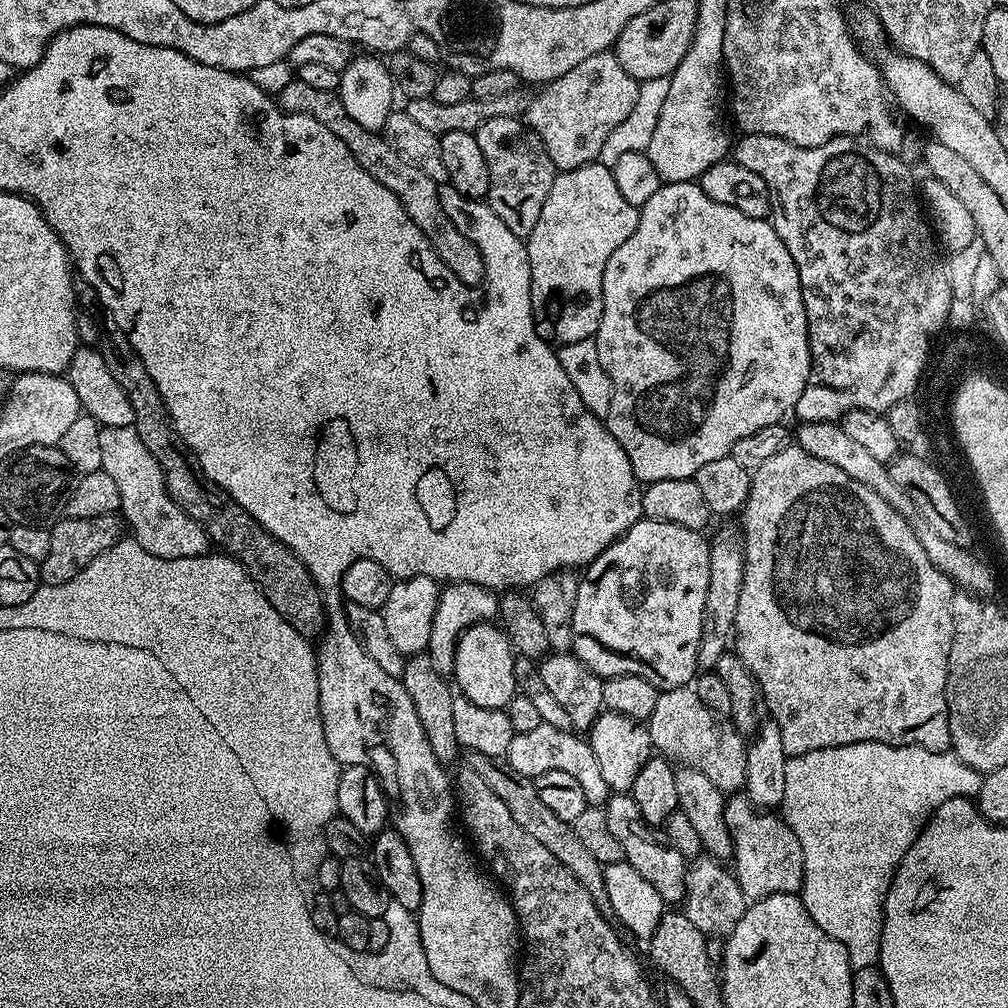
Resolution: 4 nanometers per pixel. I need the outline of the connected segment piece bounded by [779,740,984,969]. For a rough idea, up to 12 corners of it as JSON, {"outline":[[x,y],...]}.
{"outline":[[877,740],[789,756],[798,895],[880,963],[896,867],[984,776]]}

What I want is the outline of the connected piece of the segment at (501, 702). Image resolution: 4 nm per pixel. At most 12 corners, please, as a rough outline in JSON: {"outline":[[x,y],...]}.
{"outline":[[470,626],[452,667],[459,695],[507,709],[517,653],[503,627]]}

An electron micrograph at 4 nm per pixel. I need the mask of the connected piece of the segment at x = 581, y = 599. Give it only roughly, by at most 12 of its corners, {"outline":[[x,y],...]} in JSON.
{"outline":[[641,518],[583,569],[572,655],[698,675],[709,541]]}

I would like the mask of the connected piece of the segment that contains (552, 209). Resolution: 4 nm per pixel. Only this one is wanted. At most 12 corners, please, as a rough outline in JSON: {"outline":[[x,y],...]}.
{"outline":[[609,165],[557,171],[526,243],[532,315],[595,337],[639,207]]}

